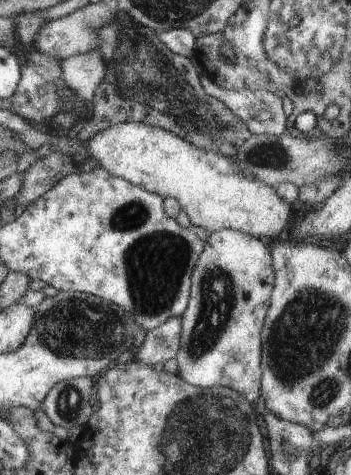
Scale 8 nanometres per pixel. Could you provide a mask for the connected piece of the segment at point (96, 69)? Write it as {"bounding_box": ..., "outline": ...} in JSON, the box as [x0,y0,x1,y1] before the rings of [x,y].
{"bounding_box":[60,49,105,105],"outline":[[[94,49],[60,60],[61,77],[78,99],[89,105],[91,96],[105,75],[105,64],[100,51]]]}

